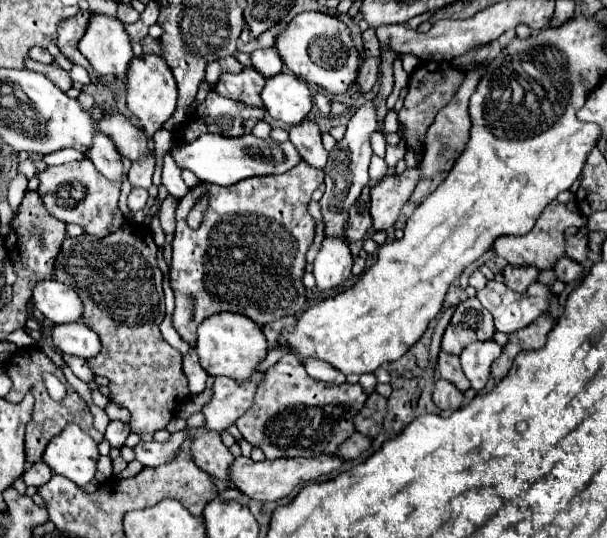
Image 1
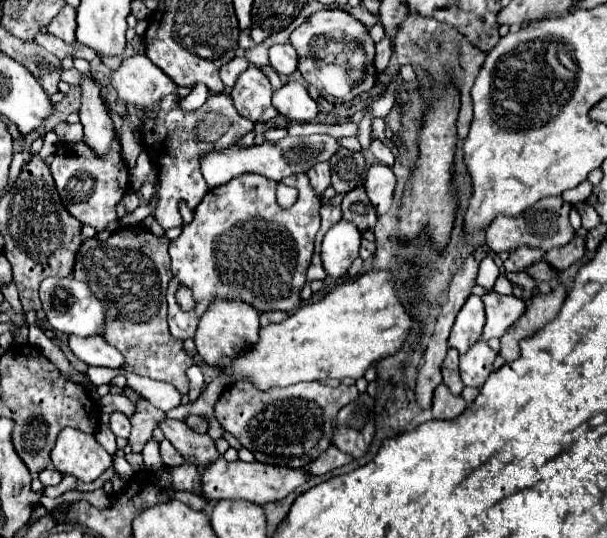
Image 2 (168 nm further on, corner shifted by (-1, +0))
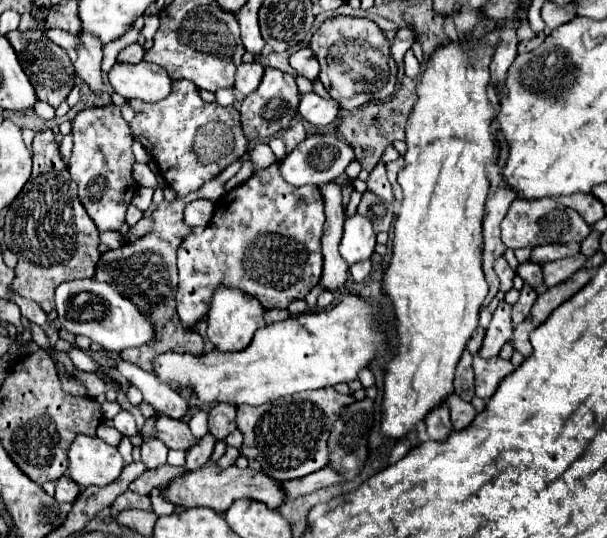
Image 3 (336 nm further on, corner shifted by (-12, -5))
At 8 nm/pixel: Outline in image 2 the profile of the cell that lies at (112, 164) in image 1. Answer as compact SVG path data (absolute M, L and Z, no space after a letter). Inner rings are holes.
M75 59L75 69L81 73L81 109L79 109L79 117L81 117L81 125L83 125L83 133L85 133L85 141L87 145L97 151L99 155L107 153L111 141L113 141L113 121L109 117L109 111L103 103L101 97L101 89L97 87L89 63L85 59Z

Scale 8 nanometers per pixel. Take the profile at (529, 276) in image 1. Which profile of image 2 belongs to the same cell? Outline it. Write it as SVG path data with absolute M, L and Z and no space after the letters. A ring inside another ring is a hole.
M521 247L521 249L515 249L509 259L503 263L507 271L523 271L525 267L541 261L541 257L545 255L543 249L529 249L529 247Z

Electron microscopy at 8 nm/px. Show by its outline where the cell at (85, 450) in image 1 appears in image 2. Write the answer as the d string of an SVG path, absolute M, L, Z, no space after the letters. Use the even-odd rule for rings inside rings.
M65 427L51 451L51 461L61 473L91 483L113 463L113 457L93 435Z

